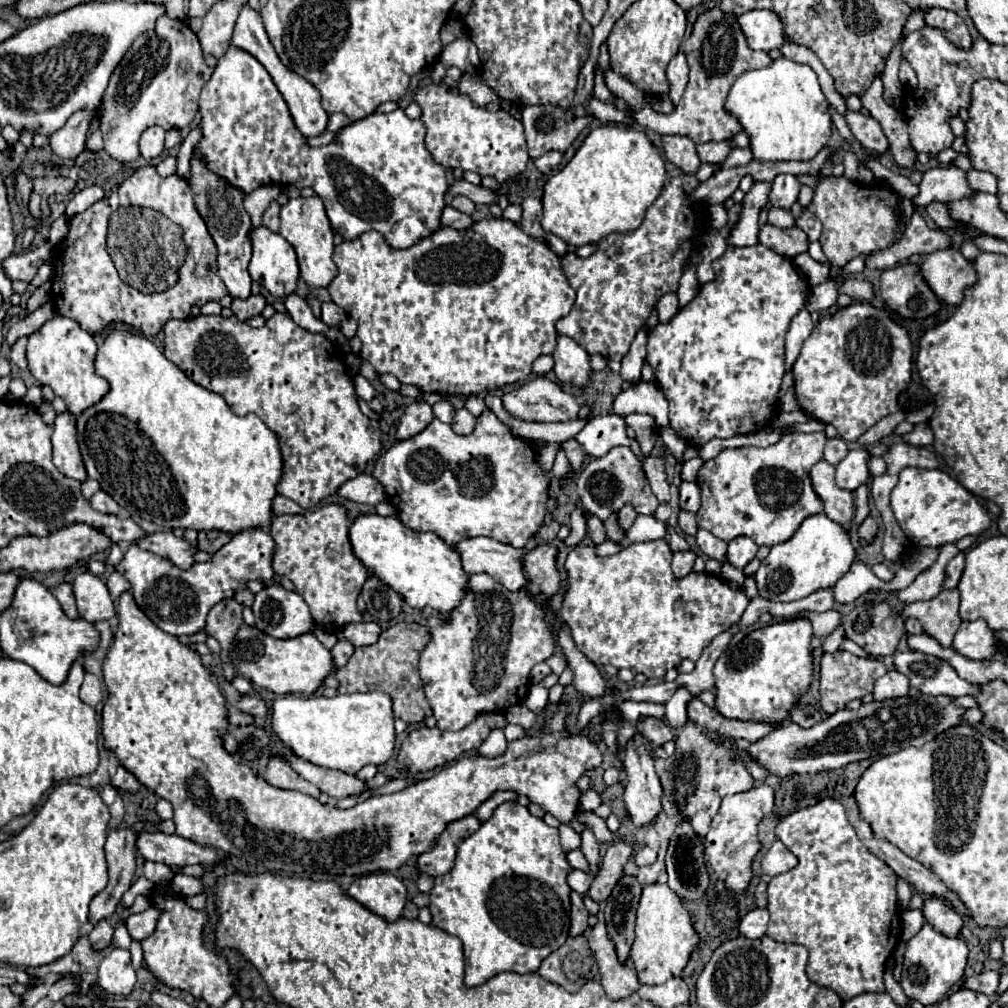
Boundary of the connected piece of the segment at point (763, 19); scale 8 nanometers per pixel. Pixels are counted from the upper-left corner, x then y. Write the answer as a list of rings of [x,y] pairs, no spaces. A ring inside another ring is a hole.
[[[752,10],[736,18],[742,26],[744,36],[748,38],[748,46],[752,50],[772,50],[780,48],[784,42],[784,26],[774,12],[768,10]]]

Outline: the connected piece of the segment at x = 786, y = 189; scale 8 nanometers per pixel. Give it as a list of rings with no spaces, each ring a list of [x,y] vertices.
[[[780,174],[772,182],[770,206],[790,210],[790,206],[798,200],[798,192],[800,192],[798,178],[796,176],[790,176],[790,174]]]

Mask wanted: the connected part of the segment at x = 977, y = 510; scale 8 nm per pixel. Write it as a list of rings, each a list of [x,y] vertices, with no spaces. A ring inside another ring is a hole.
[[[904,468],[890,494],[890,506],[904,536],[914,546],[940,548],[944,544],[958,542],[964,536],[980,536],[990,526],[990,516],[976,496],[942,470]]]

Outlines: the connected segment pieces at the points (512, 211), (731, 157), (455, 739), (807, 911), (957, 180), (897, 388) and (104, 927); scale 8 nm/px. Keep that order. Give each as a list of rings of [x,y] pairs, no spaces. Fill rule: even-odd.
[[[508,204],[506,210],[502,212],[502,216],[506,220],[514,222],[514,224],[520,224],[520,220],[522,220],[522,208],[520,208],[520,204]]]
[[[736,148],[728,154],[728,158],[722,162],[722,168],[734,168],[734,166],[746,166],[752,162],[752,152],[748,148]]]
[[[498,712],[496,714],[482,714],[474,722],[470,722],[462,730],[458,730],[458,732],[442,732],[440,728],[418,726],[402,742],[400,752],[396,756],[396,768],[416,774],[416,772],[428,772],[428,770],[434,770],[438,766],[450,764],[456,758],[460,758],[460,754],[464,754],[468,750],[478,750],[480,744],[486,740],[486,736],[492,732],[492,728],[504,728],[504,726],[506,726],[506,720]]]
[[[824,798],[814,806],[784,816],[776,826],[776,838],[798,858],[798,866],[774,876],[768,884],[770,924],[766,934],[780,942],[804,944],[810,952],[808,978],[818,986],[834,990],[842,1000],[866,992],[886,992],[884,960],[900,942],[896,872],[862,844],[846,818],[844,806],[834,798]]]
[[[944,166],[934,168],[932,172],[924,172],[920,182],[920,194],[912,199],[912,203],[917,207],[925,207],[934,200],[950,204],[964,198],[972,198],[974,194],[976,190],[970,188],[964,170],[956,166]]]
[[[854,302],[824,316],[814,326],[792,372],[800,410],[824,424],[832,424],[840,438],[854,442],[878,420],[900,410],[898,394],[908,388],[912,378],[912,344],[906,330],[892,322],[884,310],[878,310],[868,302]]]
[[[100,920],[94,930],[90,932],[90,942],[96,950],[106,950],[110,944],[112,944],[112,936],[114,936],[114,928],[106,922],[106,920]]]

